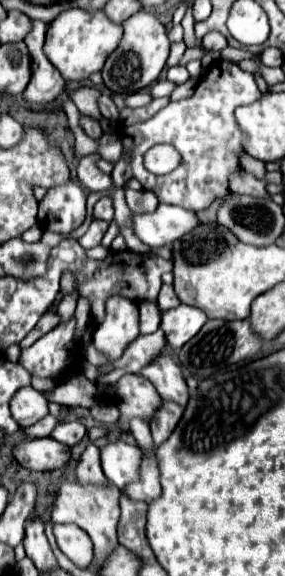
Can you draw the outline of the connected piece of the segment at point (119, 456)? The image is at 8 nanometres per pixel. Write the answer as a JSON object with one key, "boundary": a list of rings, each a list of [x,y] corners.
{"boundary":[[[124,441],[108,443],[100,449],[102,469],[110,483],[124,489],[130,481],[138,481],[138,465],[142,463],[142,451]]]}

